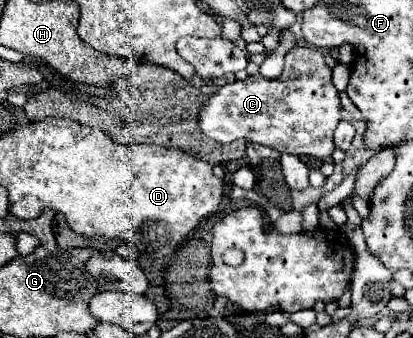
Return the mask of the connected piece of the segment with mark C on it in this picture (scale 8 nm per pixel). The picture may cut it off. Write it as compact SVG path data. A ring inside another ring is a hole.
M295 46L285 54L285 68L277 80L267 80L261 74L257 74L257 76L247 76L245 80L237 80L223 86L203 106L199 124L207 138L223 142L223 144L245 138L255 144L273 148L277 152L287 152L295 156L313 156L313 158L325 160L335 150L333 132L341 120L339 110L341 110L339 92L335 90L331 82L331 68L327 68L325 56L321 54L321 50L311 46Z

